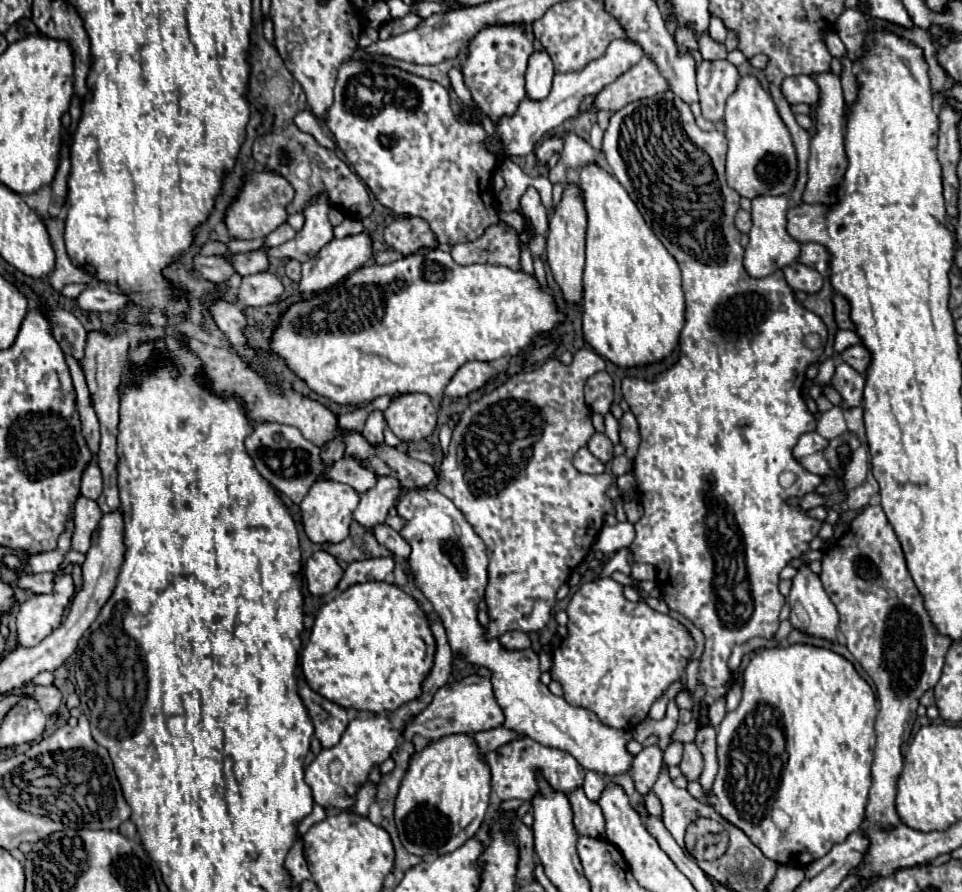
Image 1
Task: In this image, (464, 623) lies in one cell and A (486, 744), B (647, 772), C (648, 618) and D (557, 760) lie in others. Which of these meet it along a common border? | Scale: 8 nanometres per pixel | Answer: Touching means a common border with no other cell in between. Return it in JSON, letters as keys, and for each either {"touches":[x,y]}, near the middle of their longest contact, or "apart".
{"A":{"touches":[513,729]},"B":{"touches":[632,763]},"C":{"touches":[596,715]},"D":{"touches":[558,748]}}

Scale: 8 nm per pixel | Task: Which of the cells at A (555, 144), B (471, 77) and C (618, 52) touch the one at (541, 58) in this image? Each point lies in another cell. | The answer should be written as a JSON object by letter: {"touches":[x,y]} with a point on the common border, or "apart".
{"A":"apart","B":{"touches":[525,73]},"C":{"touches":[548,91]}}

